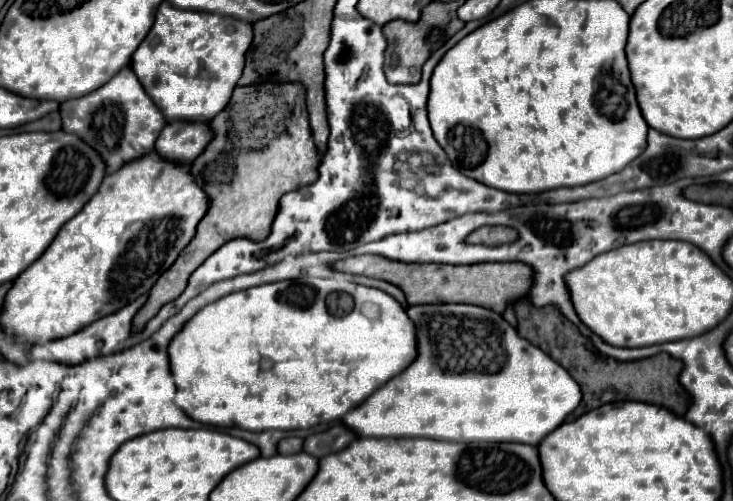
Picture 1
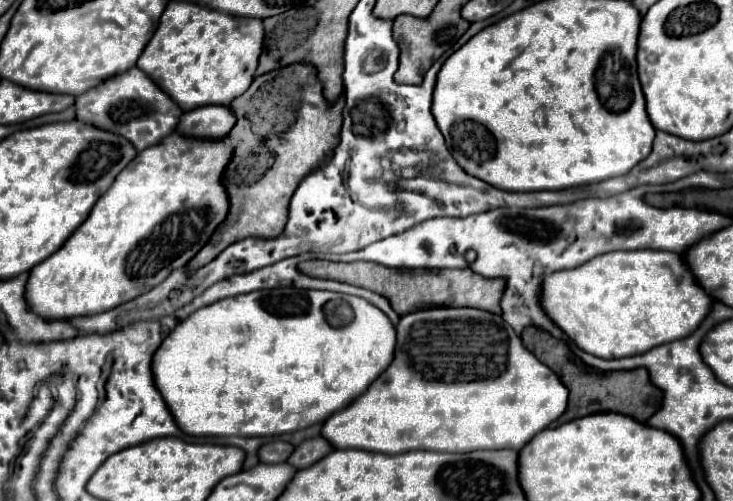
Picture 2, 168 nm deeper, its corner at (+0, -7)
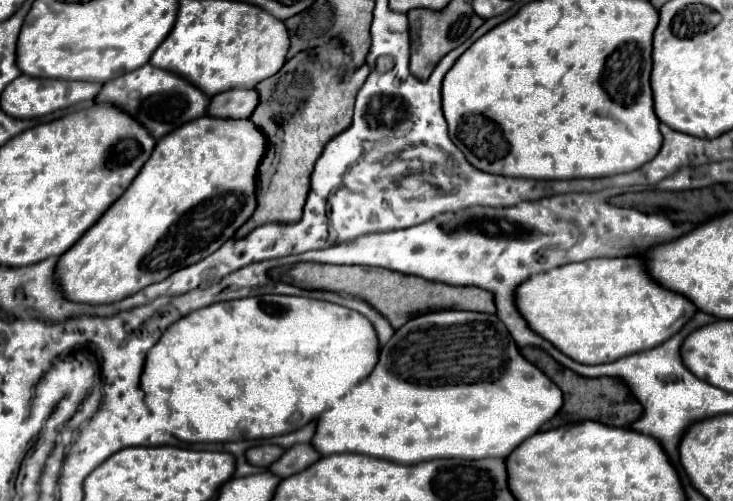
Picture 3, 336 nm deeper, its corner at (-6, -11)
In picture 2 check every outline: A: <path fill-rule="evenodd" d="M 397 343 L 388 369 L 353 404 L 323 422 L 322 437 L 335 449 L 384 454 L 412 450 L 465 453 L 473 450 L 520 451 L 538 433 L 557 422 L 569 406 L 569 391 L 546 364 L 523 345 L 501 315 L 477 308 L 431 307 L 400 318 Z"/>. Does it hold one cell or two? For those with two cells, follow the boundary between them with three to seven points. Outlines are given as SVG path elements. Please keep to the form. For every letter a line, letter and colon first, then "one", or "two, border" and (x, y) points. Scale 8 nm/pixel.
A: one

